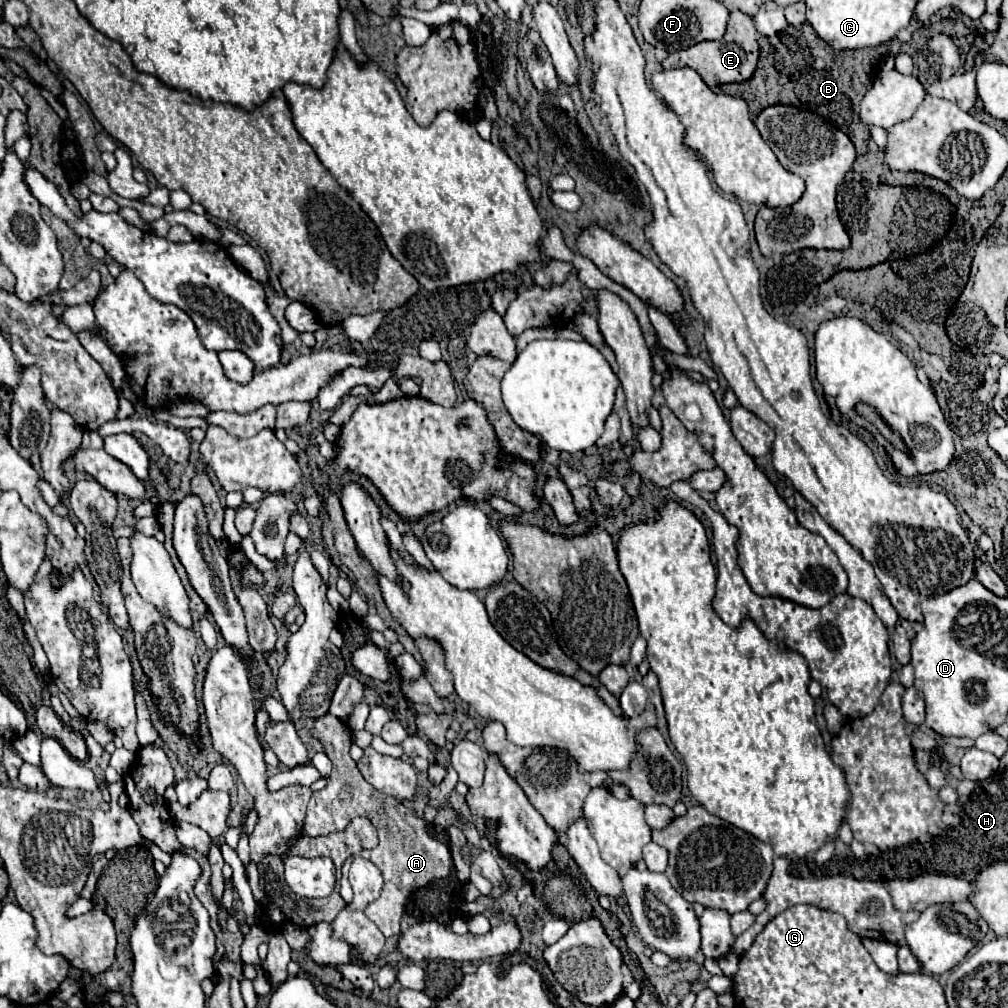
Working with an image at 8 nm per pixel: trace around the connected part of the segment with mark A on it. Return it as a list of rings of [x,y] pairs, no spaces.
[[[326,714],[316,720],[312,734],[324,744],[326,754],[330,756],[334,768],[328,776],[328,784],[324,790],[314,792],[312,800],[306,810],[302,836],[324,836],[330,832],[340,832],[346,828],[346,824],[356,816],[366,816],[374,828],[378,830],[380,844],[374,850],[368,850],[368,860],[372,860],[384,874],[384,890],[382,896],[366,906],[366,916],[380,928],[380,932],[386,938],[400,936],[400,922],[404,914],[404,906],[408,902],[408,896],[420,888],[426,886],[432,878],[444,878],[450,872],[450,848],[436,838],[430,838],[432,826],[418,816],[412,814],[404,804],[398,804],[392,796],[382,796],[382,792],[374,790],[360,774],[356,762],[350,758],[348,748],[352,744],[350,728],[340,722],[336,716]]]

